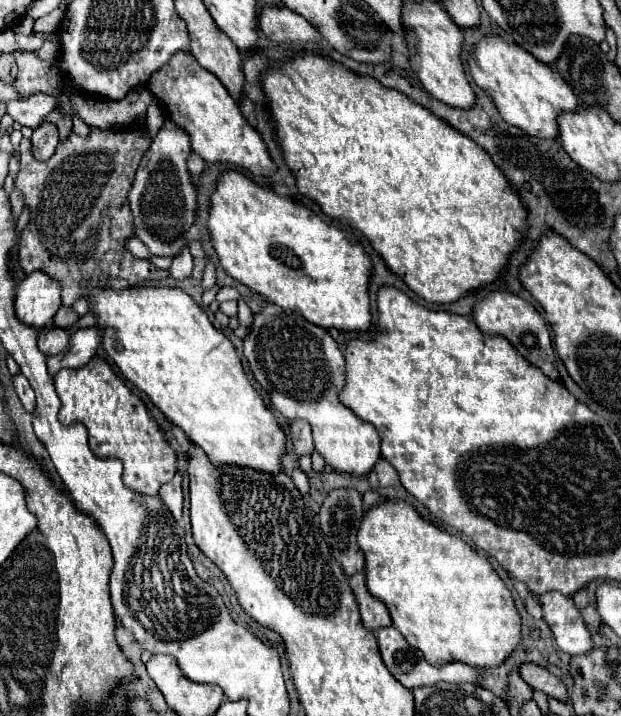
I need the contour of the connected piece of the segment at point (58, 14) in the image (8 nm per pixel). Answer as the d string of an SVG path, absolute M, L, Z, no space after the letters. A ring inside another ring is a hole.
M56 8L54 11L40 17L34 21L34 27L32 27L32 33L40 33L42 30L55 30L59 31L62 24L62 19L64 18L64 13Z

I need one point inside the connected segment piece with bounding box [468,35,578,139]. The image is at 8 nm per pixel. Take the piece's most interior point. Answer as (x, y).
(530, 95)

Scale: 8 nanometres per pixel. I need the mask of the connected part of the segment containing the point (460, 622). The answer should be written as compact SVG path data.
M384 501L366 511L358 545L366 555L366 585L370 593L386 603L392 625L412 647L424 653L428 663L440 667L460 661L470 667L498 667L518 647L522 639L522 617L508 587L486 557L476 553L460 537L424 521L406 501Z

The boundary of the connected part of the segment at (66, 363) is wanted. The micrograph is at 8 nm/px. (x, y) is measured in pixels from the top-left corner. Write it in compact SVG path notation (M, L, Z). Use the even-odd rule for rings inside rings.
M86 327L86 329L78 329L68 343L68 349L62 351L62 355L54 355L48 357L48 371L50 375L56 375L60 369L78 369L84 367L94 355L96 349L100 345L102 333L100 327Z

